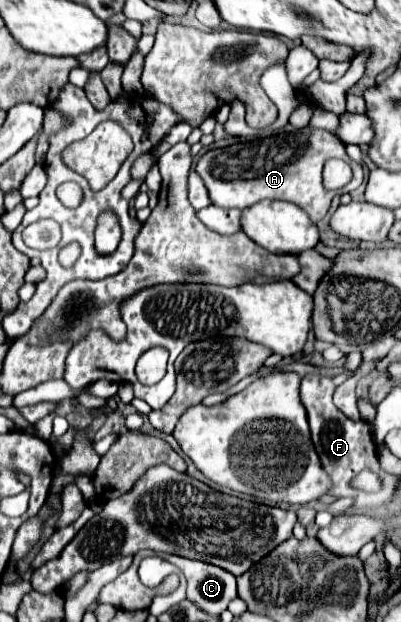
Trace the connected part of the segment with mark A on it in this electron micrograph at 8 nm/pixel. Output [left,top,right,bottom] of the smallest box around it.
[195,126,363,222]

